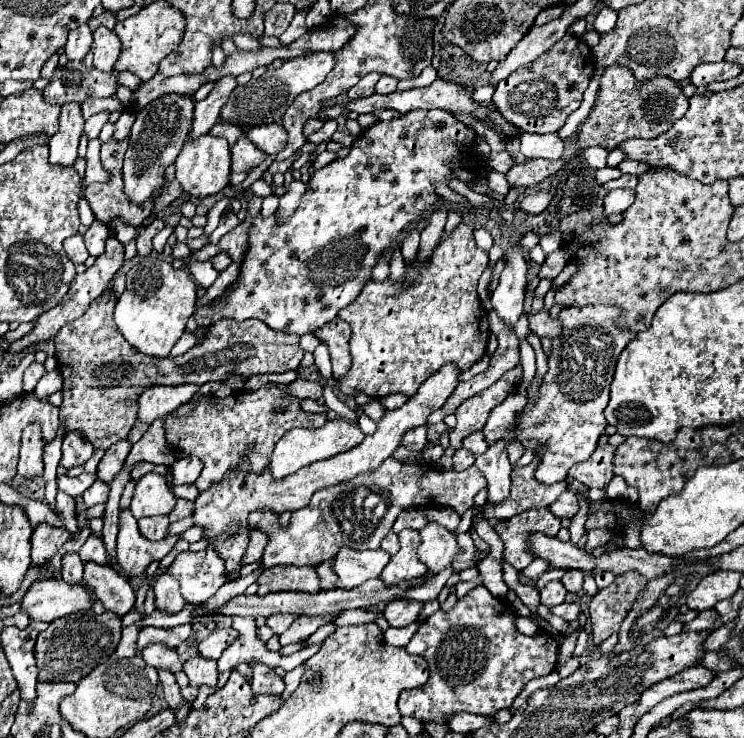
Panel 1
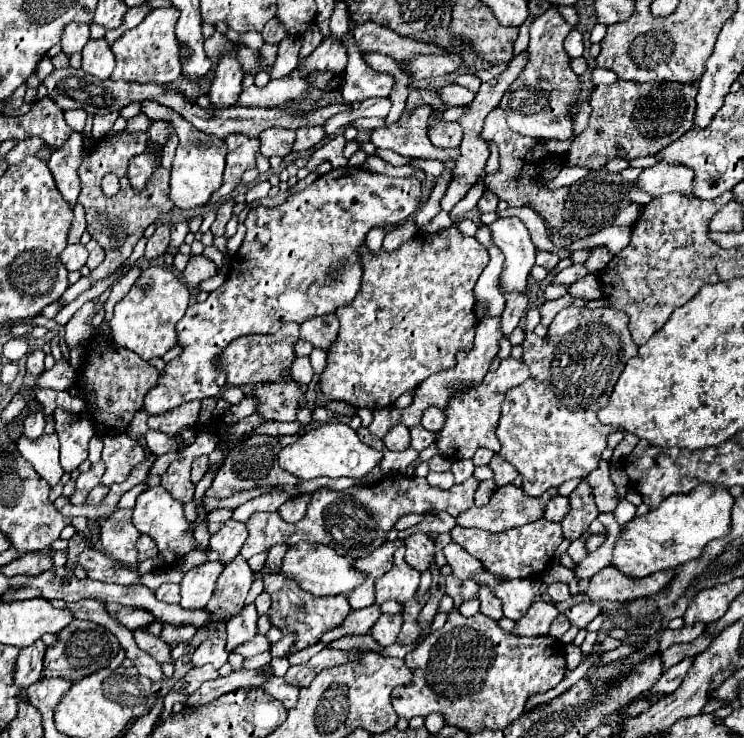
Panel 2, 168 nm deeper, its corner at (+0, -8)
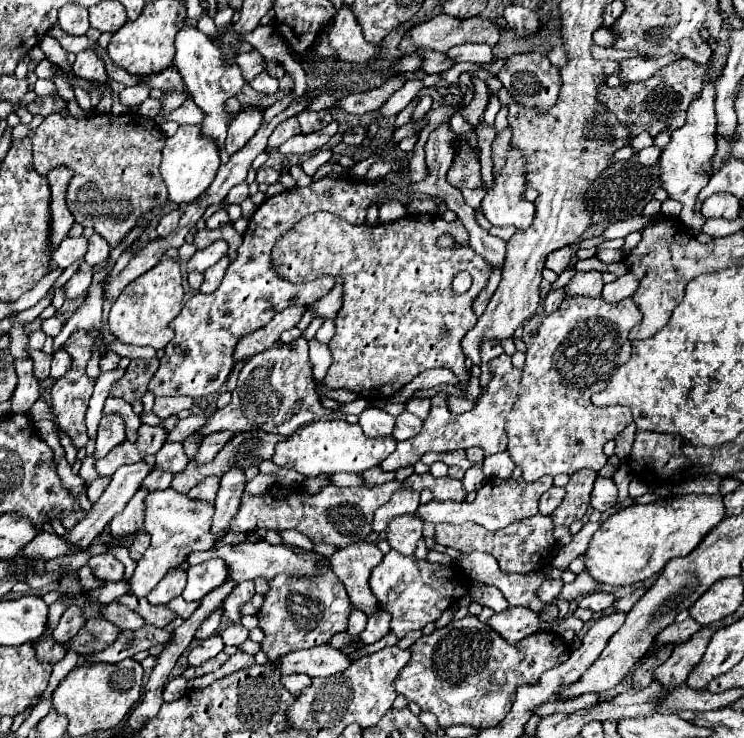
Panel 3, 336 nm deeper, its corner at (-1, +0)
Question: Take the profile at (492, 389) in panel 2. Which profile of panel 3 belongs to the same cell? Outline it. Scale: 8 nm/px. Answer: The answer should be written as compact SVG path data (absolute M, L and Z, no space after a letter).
M499 355L495 359L489 361L489 369L491 369L491 381L487 383L485 391L479 395L479 399L475 401L473 409L453 417L449 403L447 403L447 393L441 391L437 395L431 397L431 413L429 417L423 421L423 429L417 437L407 439L397 443L397 449L381 463L383 471L397 471L399 467L405 465L413 465L415 461L419 461L427 451L457 451L457 449L469 449L469 447L481 447L485 451L485 455L493 455L499 451L507 449L507 433L505 433L505 421L507 415L513 407L517 389L519 389L519 381L521 381L521 369L517 369L511 363L509 355Z

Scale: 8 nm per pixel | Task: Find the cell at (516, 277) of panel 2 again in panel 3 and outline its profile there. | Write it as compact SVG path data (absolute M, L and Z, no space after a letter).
M511 147L507 151L507 155L505 155L505 169L503 169L503 173L495 179L493 189L487 191L487 195L485 195L483 203L481 203L483 213L489 219L489 223L495 225L495 227L509 227L509 225L513 225L519 231L529 229L529 225L535 219L535 205L521 197L523 191L525 191L525 157L521 155L521 151Z

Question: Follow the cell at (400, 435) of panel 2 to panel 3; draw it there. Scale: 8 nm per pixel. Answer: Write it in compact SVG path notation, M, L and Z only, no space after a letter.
M369 407L359 415L359 425L361 429L369 435L369 437L383 437L383 435L393 435L393 427L395 427L397 417L389 415L383 409L377 407Z

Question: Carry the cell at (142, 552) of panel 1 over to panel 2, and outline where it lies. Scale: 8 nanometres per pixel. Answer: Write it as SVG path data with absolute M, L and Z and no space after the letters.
M132 509L114 511L108 519L102 521L100 531L100 543L106 555L128 567L138 565L136 541L140 537L140 531L132 525Z

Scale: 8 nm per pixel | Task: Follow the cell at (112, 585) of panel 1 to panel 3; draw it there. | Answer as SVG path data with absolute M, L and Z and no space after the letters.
M123 595L119 603L137 611L149 625L155 625L155 627L167 627L175 619L175 613L167 605L151 605L147 597L137 599L135 595Z

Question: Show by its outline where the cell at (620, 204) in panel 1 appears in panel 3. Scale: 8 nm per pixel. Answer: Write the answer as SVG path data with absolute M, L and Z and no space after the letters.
M719 77L713 81L705 81L699 97L689 105L687 109L687 121L681 129L671 133L671 143L663 149L659 157L659 173L662 187L667 191L669 197L682 203L683 209L680 218L683 221L691 219L695 213L695 203L699 191L709 181L709 161L715 153L715 85Z

